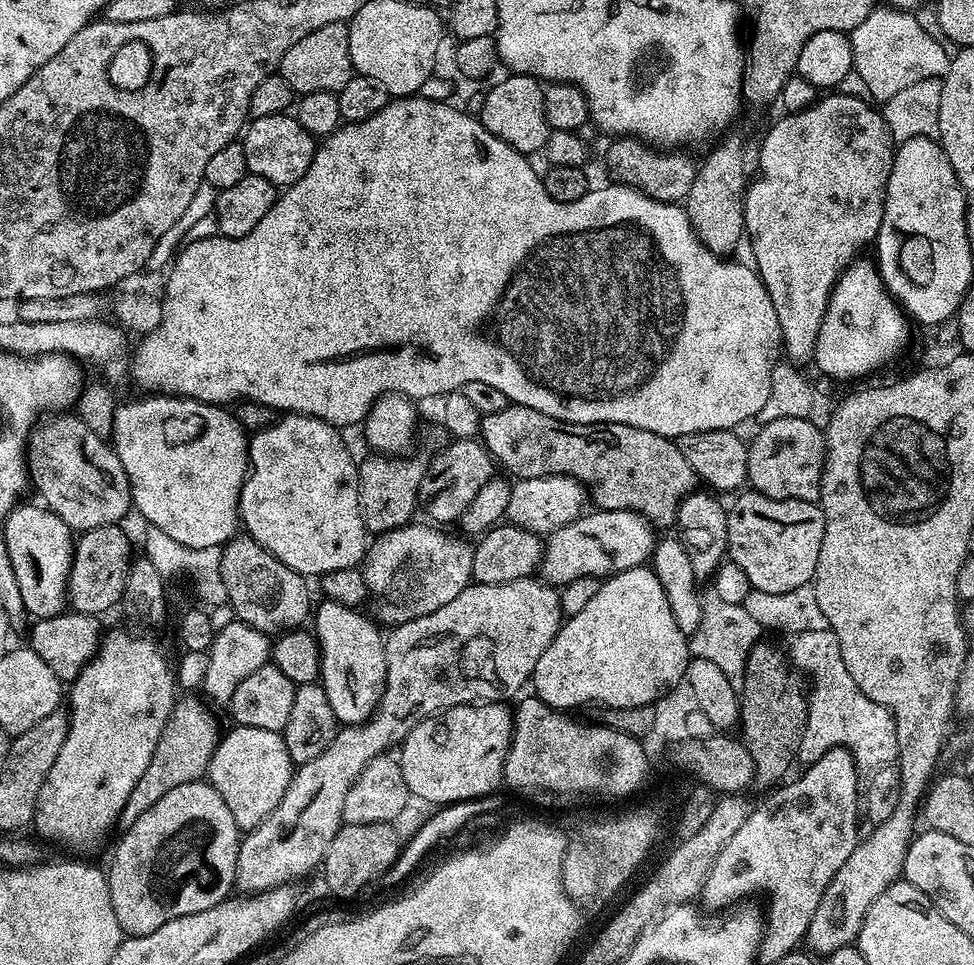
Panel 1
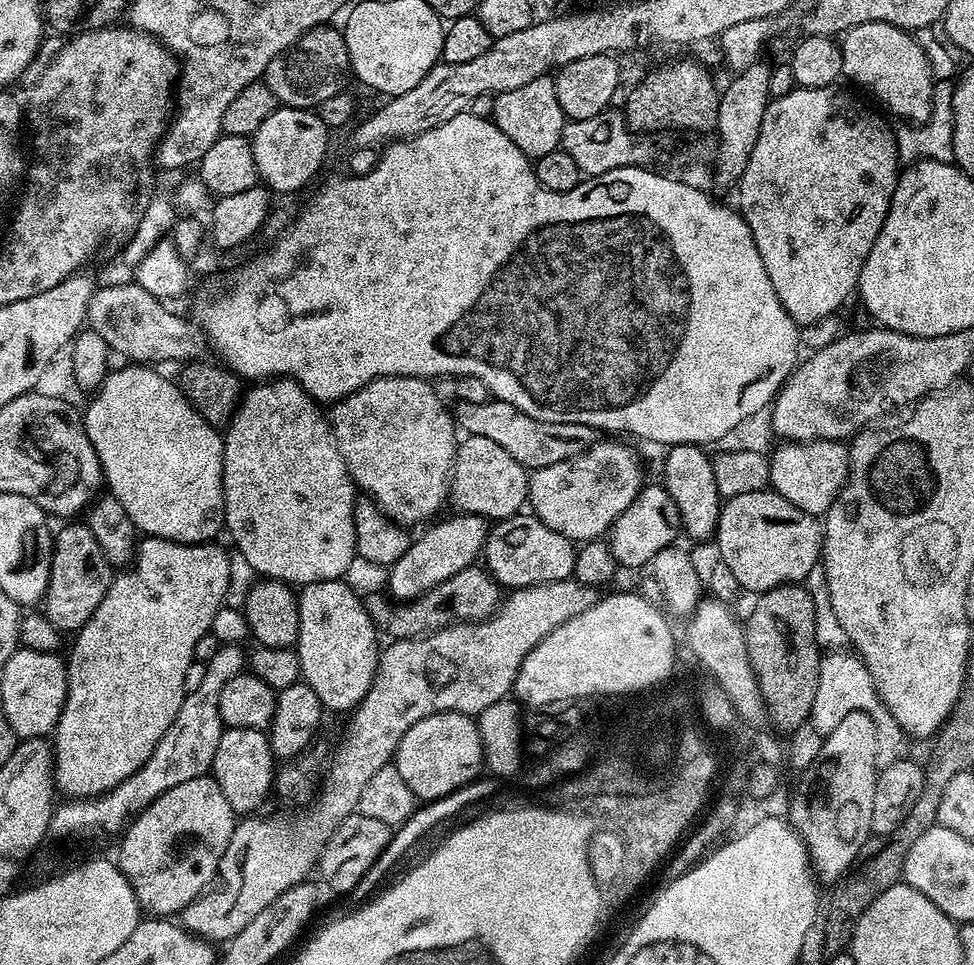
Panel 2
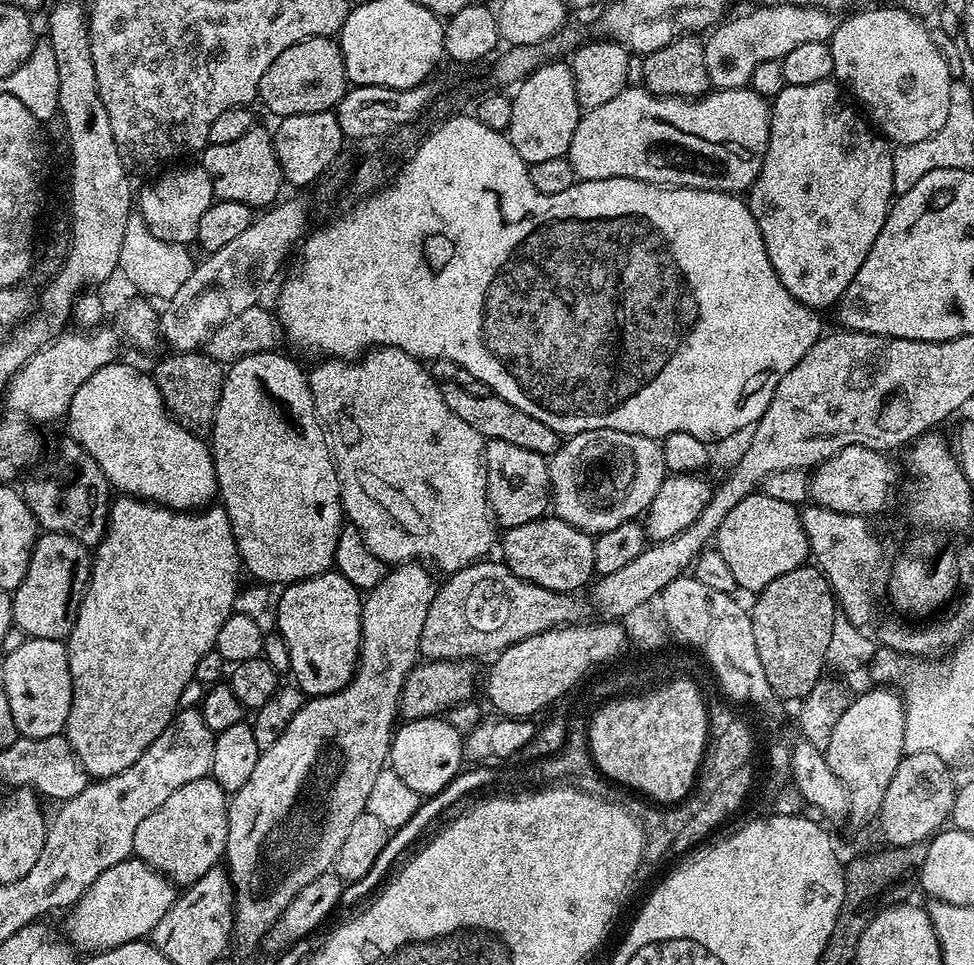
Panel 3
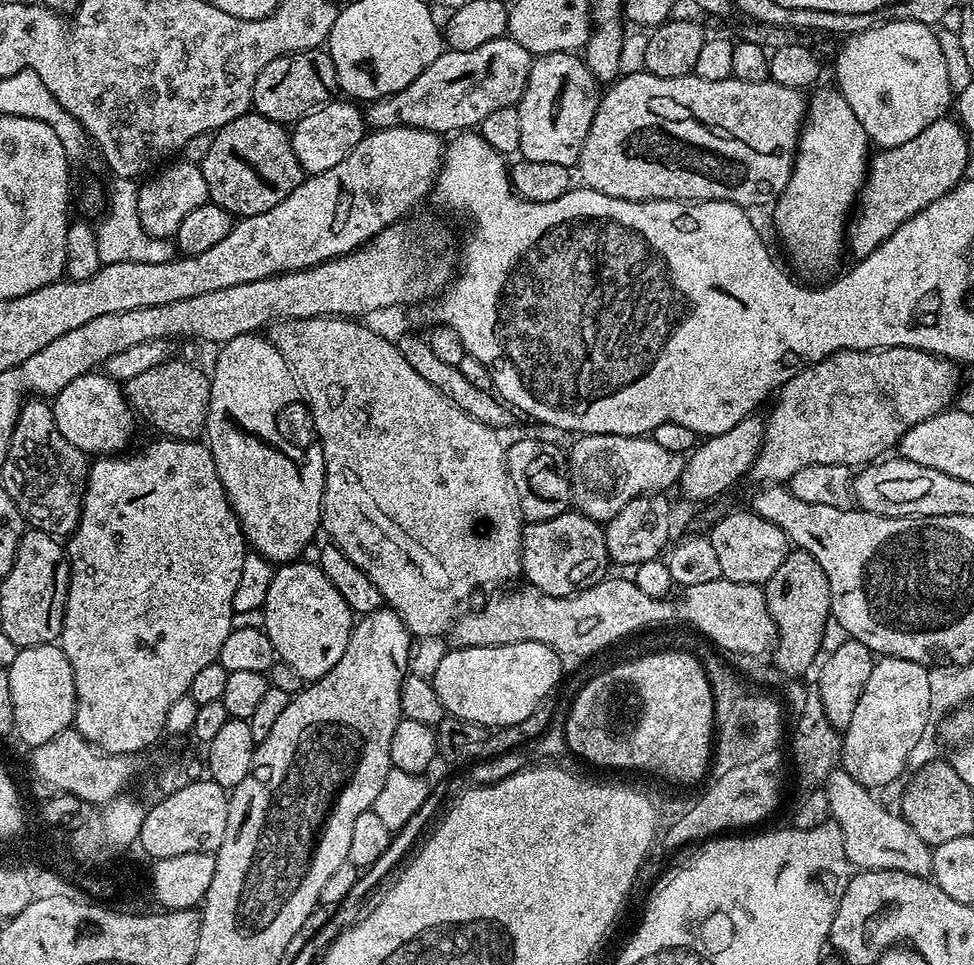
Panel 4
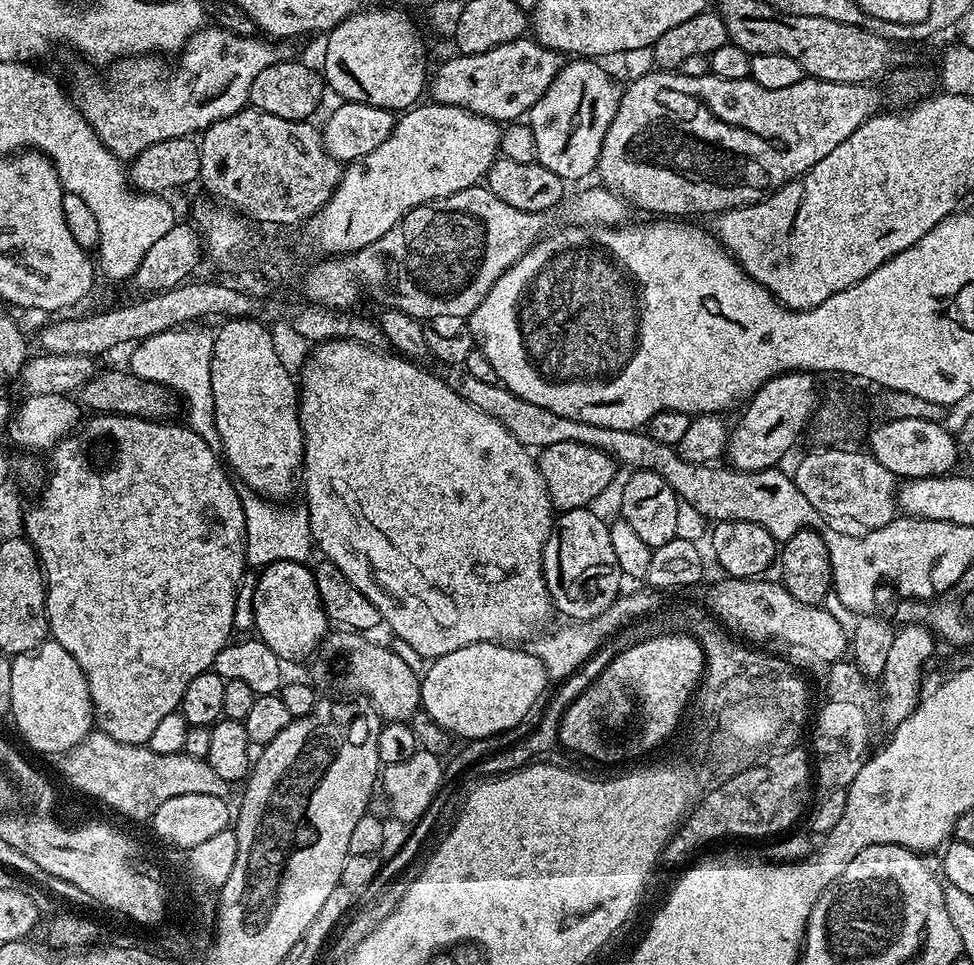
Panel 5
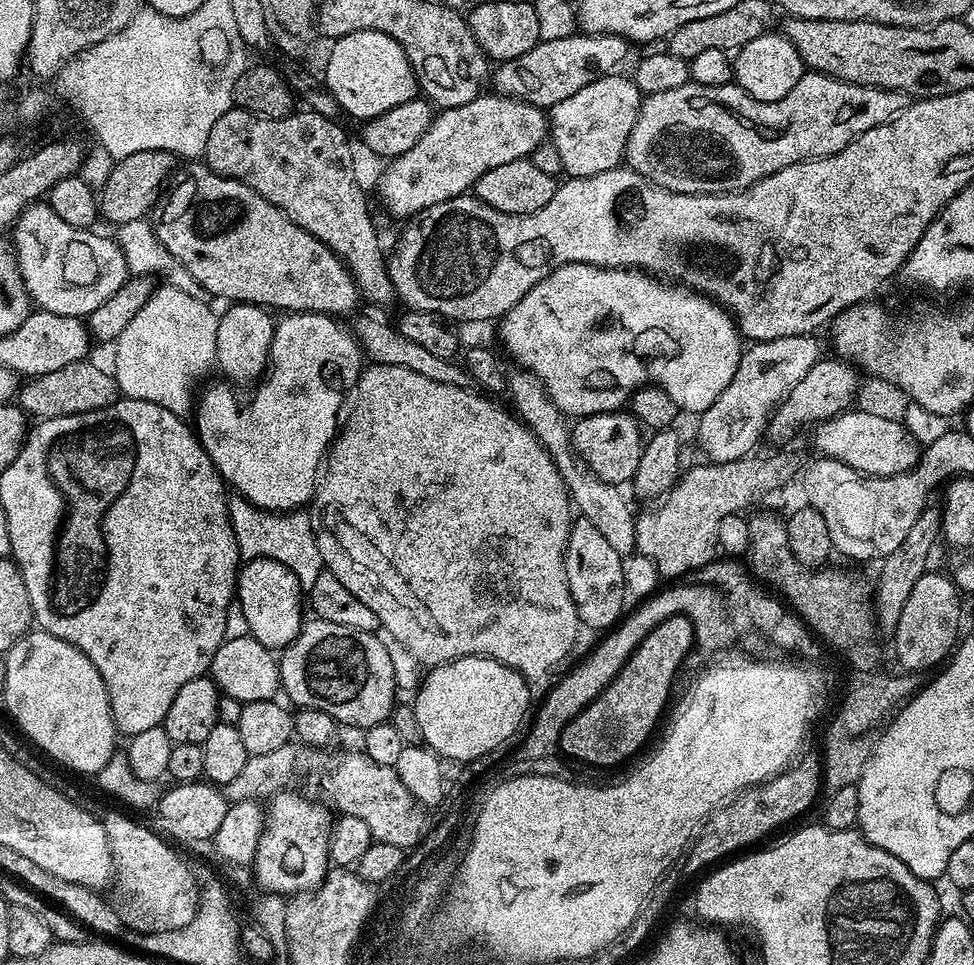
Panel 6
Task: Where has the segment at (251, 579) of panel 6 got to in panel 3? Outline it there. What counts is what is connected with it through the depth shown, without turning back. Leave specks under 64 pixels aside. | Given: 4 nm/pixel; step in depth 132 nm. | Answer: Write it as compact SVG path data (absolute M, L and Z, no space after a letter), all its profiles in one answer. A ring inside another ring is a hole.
M329 570L309 580L300 580L297 584L289 584L274 604L276 612L275 631L285 640L290 656L290 676L296 680L295 687L305 697L329 696L342 690L356 673L356 661L360 659L360 606L362 593L355 588L342 573Z

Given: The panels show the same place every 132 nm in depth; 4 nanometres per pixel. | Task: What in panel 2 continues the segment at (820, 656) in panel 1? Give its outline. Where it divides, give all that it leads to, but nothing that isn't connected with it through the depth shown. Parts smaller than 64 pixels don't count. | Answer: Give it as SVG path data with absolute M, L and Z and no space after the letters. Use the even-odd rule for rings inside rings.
M848 650L829 651L820 657L820 677L810 723L817 732L827 734L846 718L846 714L864 712L876 723L876 759L881 765L890 764L901 755L900 743L906 740L898 722L882 702L863 660Z

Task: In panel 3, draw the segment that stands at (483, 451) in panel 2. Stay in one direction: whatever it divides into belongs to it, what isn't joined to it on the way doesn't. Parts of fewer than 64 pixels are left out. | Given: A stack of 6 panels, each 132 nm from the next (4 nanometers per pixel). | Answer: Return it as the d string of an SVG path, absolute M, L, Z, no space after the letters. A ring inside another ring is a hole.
M490 440L484 445L484 477L486 494L492 515L501 529L522 526L526 522L541 519L549 511L552 483L548 473L549 461L534 454L534 450L522 450L522 446L510 446L510 442Z

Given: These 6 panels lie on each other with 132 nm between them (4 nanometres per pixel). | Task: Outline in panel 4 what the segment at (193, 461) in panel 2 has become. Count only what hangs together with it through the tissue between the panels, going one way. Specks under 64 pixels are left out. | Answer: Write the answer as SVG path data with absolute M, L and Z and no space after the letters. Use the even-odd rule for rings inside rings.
M99 371L88 372L82 378L74 378L66 390L51 401L54 422L62 430L62 438L85 454L116 454L132 440L132 431L138 425L138 417L128 405L123 387L117 381Z

